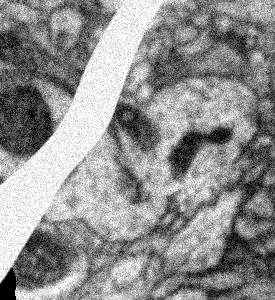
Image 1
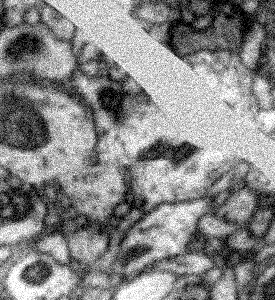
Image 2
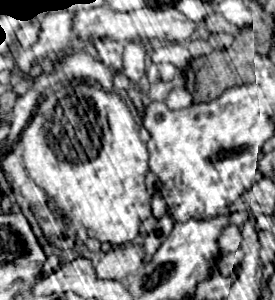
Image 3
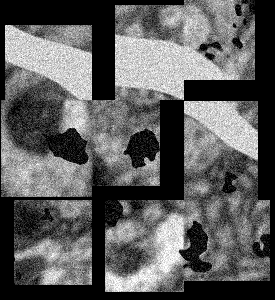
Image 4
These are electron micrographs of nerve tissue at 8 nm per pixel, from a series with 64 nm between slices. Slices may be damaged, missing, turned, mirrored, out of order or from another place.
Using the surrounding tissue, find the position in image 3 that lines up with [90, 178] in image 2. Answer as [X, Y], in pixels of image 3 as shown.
[108, 205]

